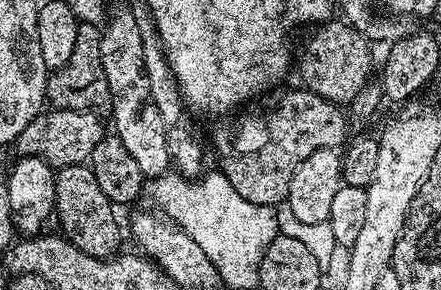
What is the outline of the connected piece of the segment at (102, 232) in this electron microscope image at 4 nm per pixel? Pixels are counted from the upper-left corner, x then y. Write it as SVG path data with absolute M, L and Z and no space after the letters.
M77 163L71 167L61 168L54 176L54 184L56 185L56 197L54 198L54 210L56 212L56 223L60 228L61 234L69 239L71 243L75 243L80 249L84 249L84 253L88 253L97 259L108 259L119 254L118 246L122 243L122 235L124 239L124 227L118 224L118 215L115 204L110 202L108 197L104 197L104 192L100 190L100 185L96 185L96 177L90 171L86 163Z

